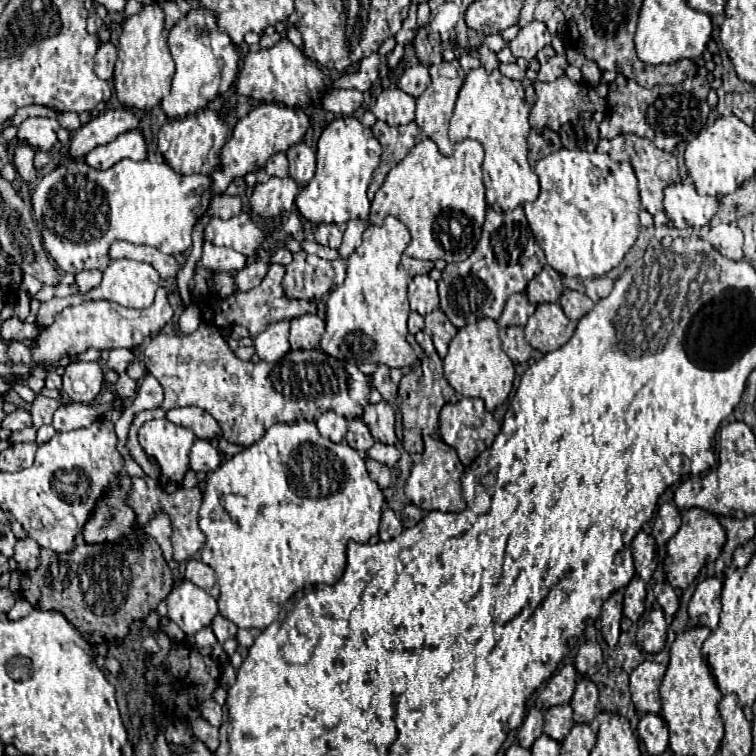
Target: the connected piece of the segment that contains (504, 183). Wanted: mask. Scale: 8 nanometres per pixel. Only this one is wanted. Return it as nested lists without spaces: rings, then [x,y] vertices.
[[[479,66],[475,70],[467,72],[465,82],[463,82],[457,102],[455,102],[453,118],[449,122],[449,138],[453,142],[473,138],[483,144],[483,148],[485,148],[483,182],[485,182],[485,190],[487,190],[487,204],[499,212],[517,208],[519,204],[525,204],[525,202],[533,202],[539,196],[539,180],[527,162],[527,142],[525,140],[529,134],[529,122],[527,122],[529,112],[531,112],[531,106],[525,100],[523,84],[519,80],[511,80],[511,78],[503,76],[497,68],[493,72],[487,72],[483,66]]]

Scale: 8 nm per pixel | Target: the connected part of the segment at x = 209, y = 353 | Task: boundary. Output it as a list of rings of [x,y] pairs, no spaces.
[[[201,322],[193,334],[159,332],[143,350],[143,362],[149,374],[153,374],[165,390],[161,410],[167,412],[181,406],[203,408],[219,422],[223,438],[231,444],[241,446],[255,444],[263,438],[267,428],[271,428],[277,422],[297,424],[299,420],[317,420],[323,412],[329,410],[351,420],[359,418],[363,414],[363,408],[369,404],[369,380],[355,364],[323,354],[321,350],[289,350],[277,362],[245,362],[231,352],[225,338],[217,332],[217,326],[213,326],[211,322]]]

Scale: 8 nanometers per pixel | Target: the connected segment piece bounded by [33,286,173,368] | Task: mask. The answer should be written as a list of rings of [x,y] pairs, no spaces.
[[[161,286],[157,290],[155,302],[149,308],[143,310],[133,310],[133,308],[123,308],[115,302],[107,300],[85,300],[79,306],[69,306],[63,312],[55,316],[55,322],[49,328],[43,328],[39,338],[35,340],[33,348],[33,360],[41,362],[43,368],[49,368],[51,362],[59,360],[61,356],[73,356],[79,352],[85,352],[87,348],[97,348],[97,350],[113,350],[113,348],[137,348],[147,336],[157,334],[169,320],[173,318],[171,306],[167,302],[167,290]]]

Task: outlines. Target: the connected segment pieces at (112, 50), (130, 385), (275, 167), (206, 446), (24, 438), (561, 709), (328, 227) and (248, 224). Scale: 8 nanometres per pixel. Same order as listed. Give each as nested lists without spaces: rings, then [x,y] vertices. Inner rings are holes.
[[[101,42],[97,54],[95,54],[95,74],[101,80],[111,82],[113,80],[113,68],[117,62],[117,48],[111,42]]]
[[[119,374],[119,380],[115,384],[115,394],[125,400],[125,398],[133,398],[135,396],[135,390],[137,390],[137,382],[131,380],[127,374]]]
[[[279,152],[279,154],[271,156],[265,170],[267,170],[269,176],[287,176],[287,158],[285,158],[285,154]]]
[[[195,440],[189,458],[191,458],[189,466],[195,472],[201,472],[201,470],[203,472],[213,472],[221,464],[221,454],[219,454],[217,446],[209,440]]]
[[[23,428],[11,434],[11,442],[35,442],[35,428]]]
[[[569,704],[553,706],[545,712],[545,734],[557,742],[563,742],[567,732],[573,728],[573,710]]]
[[[319,224],[317,232],[315,232],[315,242],[337,250],[341,244],[341,238],[343,238],[343,230],[345,228],[337,226],[337,224]]]
[[[241,210],[229,220],[211,218],[205,226],[205,240],[215,246],[229,246],[245,256],[253,256],[255,250],[263,244],[265,234],[251,218],[251,214]]]

